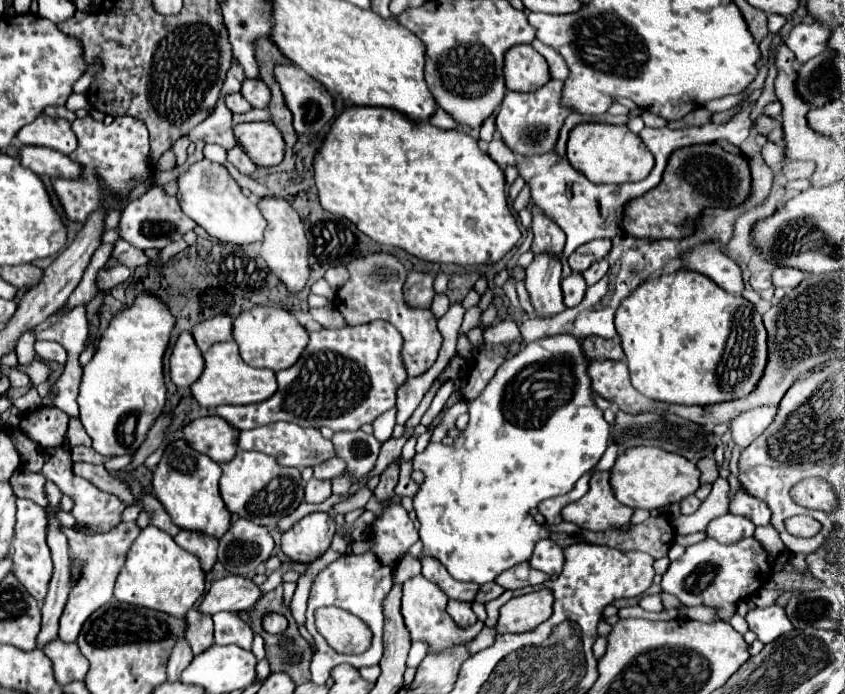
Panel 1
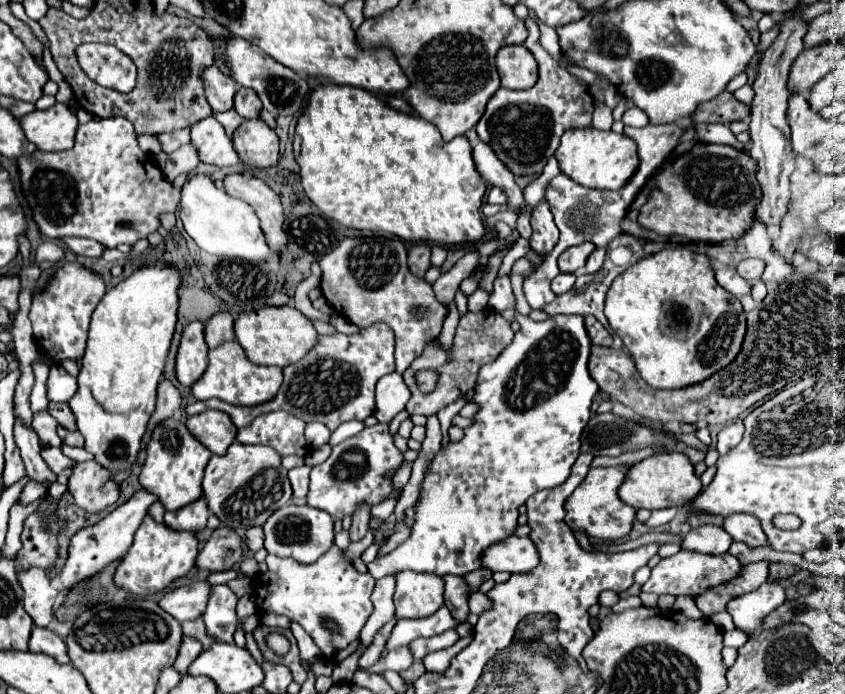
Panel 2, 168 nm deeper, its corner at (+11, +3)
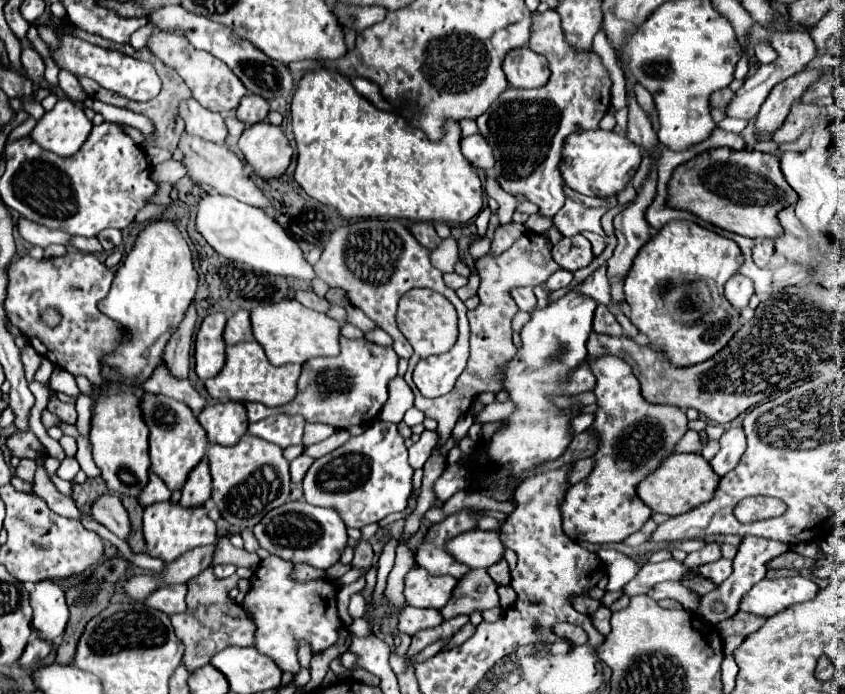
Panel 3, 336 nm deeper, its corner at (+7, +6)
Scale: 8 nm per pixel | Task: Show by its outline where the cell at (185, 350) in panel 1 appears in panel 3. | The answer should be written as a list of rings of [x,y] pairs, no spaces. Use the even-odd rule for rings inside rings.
[[[222,312],[208,314],[196,334],[194,342],[194,360],[196,360],[196,376],[200,380],[208,380],[218,374],[224,366],[224,340],[222,330],[226,324],[226,316]]]

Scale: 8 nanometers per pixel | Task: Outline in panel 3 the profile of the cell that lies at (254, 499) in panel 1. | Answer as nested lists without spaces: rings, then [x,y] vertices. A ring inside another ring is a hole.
[[[244,434],[236,446],[210,446],[208,462],[214,480],[212,502],[222,518],[238,528],[254,528],[270,510],[282,506],[290,496],[288,462],[282,456],[282,448],[272,442]]]

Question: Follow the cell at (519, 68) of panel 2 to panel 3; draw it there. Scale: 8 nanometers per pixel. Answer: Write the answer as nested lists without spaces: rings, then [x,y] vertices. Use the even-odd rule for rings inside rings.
[[[528,46],[508,52],[502,68],[510,86],[514,88],[540,88],[550,78],[546,58],[532,52]]]

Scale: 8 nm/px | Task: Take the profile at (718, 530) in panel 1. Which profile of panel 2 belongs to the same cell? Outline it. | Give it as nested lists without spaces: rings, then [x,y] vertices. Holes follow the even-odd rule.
[[[716,525],[696,527],[682,541],[684,549],[696,553],[710,553],[710,555],[726,553],[730,545],[732,545],[732,537],[722,527]]]

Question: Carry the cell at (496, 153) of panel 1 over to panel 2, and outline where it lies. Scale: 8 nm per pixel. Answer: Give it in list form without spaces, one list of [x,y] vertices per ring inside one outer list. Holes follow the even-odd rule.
[[[478,141],[472,147],[472,159],[474,159],[474,165],[476,165],[478,173],[482,175],[482,179],[500,187],[508,195],[508,205],[518,207],[520,213],[522,213],[524,211],[522,189],[516,185],[512,171],[508,171],[504,167],[504,163],[492,153],[492,149],[488,145],[484,145],[482,141]]]

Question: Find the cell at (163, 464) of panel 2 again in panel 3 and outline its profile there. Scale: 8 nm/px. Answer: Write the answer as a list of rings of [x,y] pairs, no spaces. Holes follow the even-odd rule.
[[[148,392],[142,394],[142,412],[146,418],[146,424],[150,428],[150,470],[164,478],[166,486],[174,490],[182,490],[184,482],[188,480],[188,474],[200,464],[200,460],[206,454],[208,438],[204,428],[194,418],[192,410],[184,406],[182,402],[176,402],[172,398],[164,396],[152,396]]]

